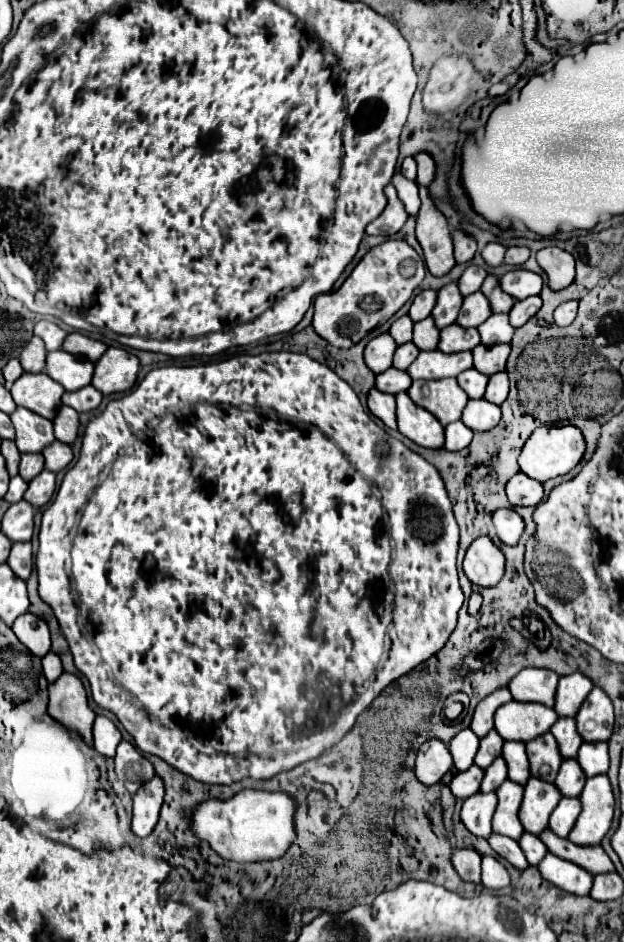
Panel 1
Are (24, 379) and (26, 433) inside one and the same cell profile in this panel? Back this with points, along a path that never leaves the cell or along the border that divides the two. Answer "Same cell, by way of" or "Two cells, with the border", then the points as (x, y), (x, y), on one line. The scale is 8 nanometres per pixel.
Two cells, with the border (18, 407), (28, 408), (29, 410), (35, 412), (35, 414), (39, 414), (39, 416), (43, 416), (43, 418), (48, 418), (49, 420), (53, 421)

